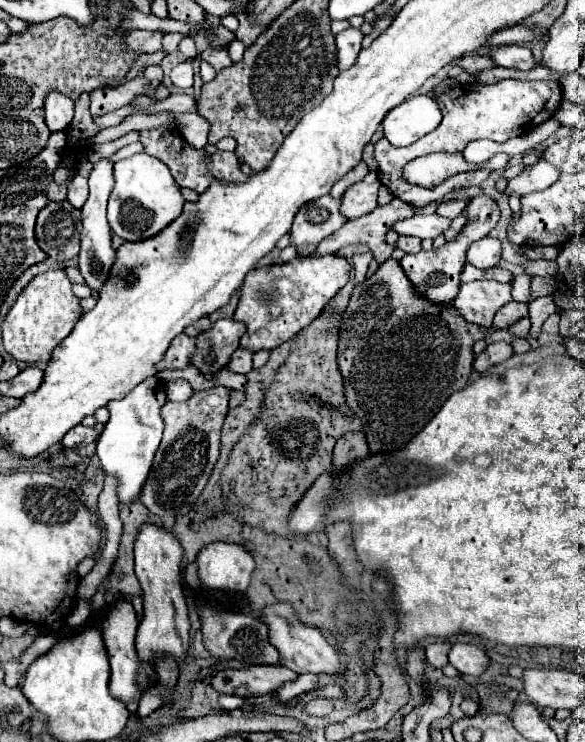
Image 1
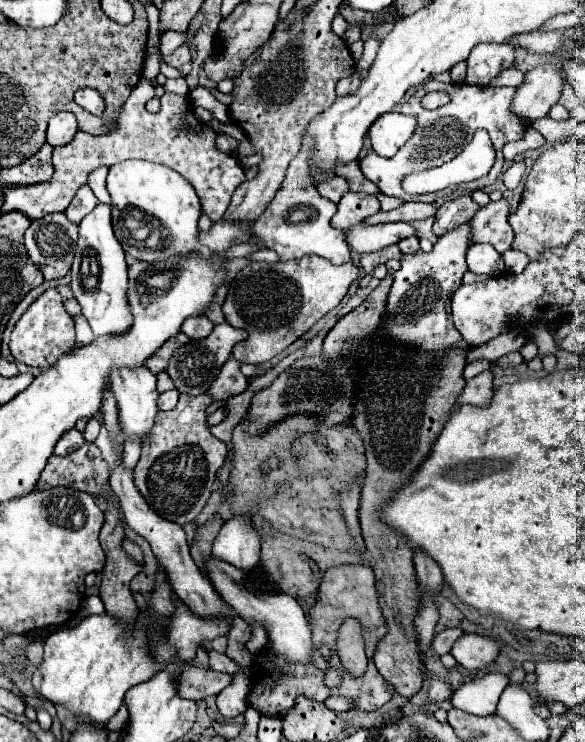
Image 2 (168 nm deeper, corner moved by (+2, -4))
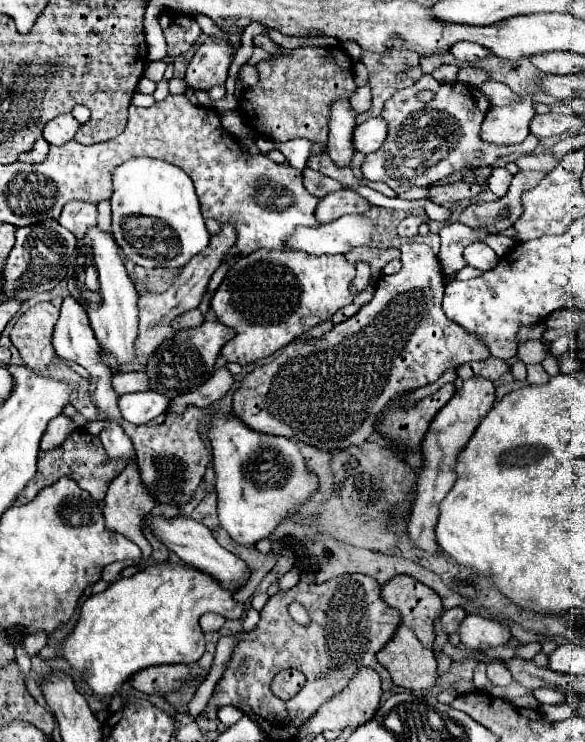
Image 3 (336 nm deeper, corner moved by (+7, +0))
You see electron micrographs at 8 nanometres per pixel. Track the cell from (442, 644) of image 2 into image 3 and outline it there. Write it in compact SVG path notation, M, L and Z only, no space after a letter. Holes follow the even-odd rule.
M452 608L452 610L446 610L442 616L440 616L440 624L444 628L444 632L450 636L454 632L458 632L458 626L460 622L464 620L466 612L462 608Z

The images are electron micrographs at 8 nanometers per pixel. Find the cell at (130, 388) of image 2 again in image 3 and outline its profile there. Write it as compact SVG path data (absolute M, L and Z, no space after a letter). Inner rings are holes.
M98 226L88 228L88 232L84 234L82 240L78 240L74 254L70 256L70 264L68 264L68 290L70 296L76 298L88 318L90 318L90 326L94 330L94 336L100 344L100 348L114 356L118 368L114 368L116 372L124 372L122 368L130 362L136 362L136 336L138 336L138 292L124 268L124 262L118 254L118 246L114 244L114 238L100 230ZM94 268L98 274L98 284L100 288L96 292L88 290L84 280L86 280L86 270Z

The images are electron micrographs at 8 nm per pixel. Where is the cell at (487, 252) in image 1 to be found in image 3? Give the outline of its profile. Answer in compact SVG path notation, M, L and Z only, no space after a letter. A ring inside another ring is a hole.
M474 242L464 250L464 260L468 266L478 268L482 272L488 272L492 268L496 268L496 264L500 262L500 256L484 242Z

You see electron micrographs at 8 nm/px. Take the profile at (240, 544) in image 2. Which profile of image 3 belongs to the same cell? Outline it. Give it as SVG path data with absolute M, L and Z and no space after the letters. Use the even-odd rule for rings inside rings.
M218 414L208 432L218 492L218 520L240 546L254 546L318 488L318 478L304 468L298 444L284 436L268 436L240 424L232 414Z

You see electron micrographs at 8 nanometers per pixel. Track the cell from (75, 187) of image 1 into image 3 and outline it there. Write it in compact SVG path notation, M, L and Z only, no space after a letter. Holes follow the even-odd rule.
M70 200L58 218L58 222L70 230L76 238L82 238L88 226L96 224L96 204L88 204L82 200Z

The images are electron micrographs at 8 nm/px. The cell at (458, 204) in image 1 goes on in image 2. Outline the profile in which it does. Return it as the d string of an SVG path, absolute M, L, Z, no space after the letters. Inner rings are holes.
M469 194L443 202L439 212L435 214L435 224L433 224L435 236L439 238L451 228L459 228L461 224L467 224L477 214L477 210L479 210L479 204L475 204Z

